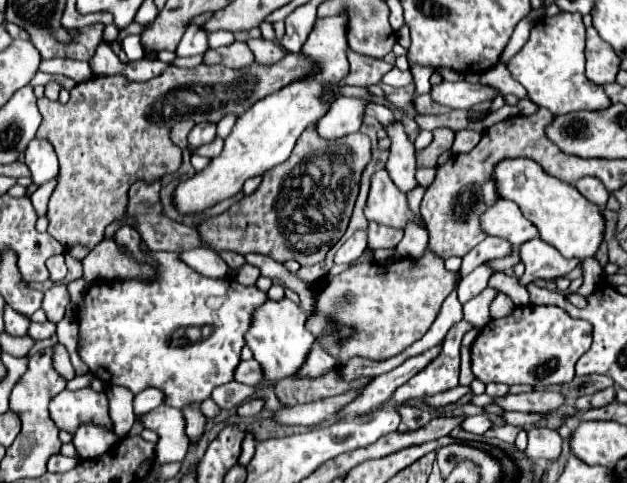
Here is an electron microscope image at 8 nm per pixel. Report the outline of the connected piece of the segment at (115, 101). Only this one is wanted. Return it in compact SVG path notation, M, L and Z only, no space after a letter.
M302 52L286 54L284 60L266 66L250 64L246 68L226 68L226 66L196 66L196 68L166 68L160 76L146 82L132 82L126 76L92 76L88 82L76 84L70 90L68 104L52 102L48 98L38 100L38 110L42 114L42 126L38 128L38 138L48 138L56 148L60 160L60 182L48 204L48 234L54 236L64 248L72 244L88 244L94 248L102 238L104 230L126 216L128 188L134 180L158 180L172 174L182 164L180 148L170 140L170 128L180 120L194 120L196 124L212 122L218 124L226 114L244 114L254 102L280 92L294 80L316 76L316 64Z

